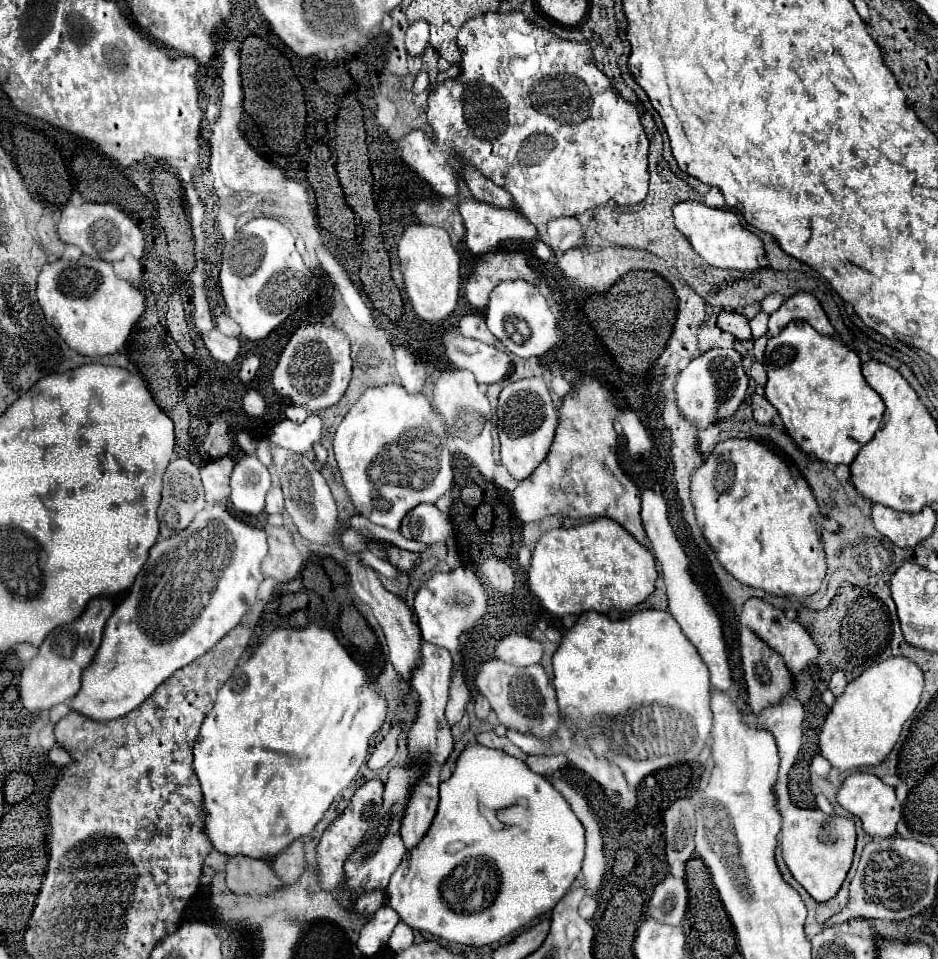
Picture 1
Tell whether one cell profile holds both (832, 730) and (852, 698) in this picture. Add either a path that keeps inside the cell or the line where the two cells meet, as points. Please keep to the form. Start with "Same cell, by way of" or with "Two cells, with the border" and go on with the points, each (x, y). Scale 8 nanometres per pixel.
Same cell, by way of (839, 715)

